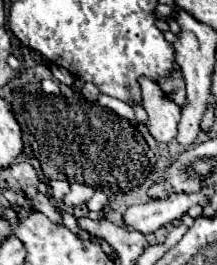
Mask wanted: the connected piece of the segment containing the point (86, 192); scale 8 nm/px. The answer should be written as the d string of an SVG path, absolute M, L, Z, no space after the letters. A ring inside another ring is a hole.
M71 184L71 192L63 198L63 204L65 206L79 206L79 204L85 204L85 200L89 200L93 196L93 188L85 186L85 184Z

